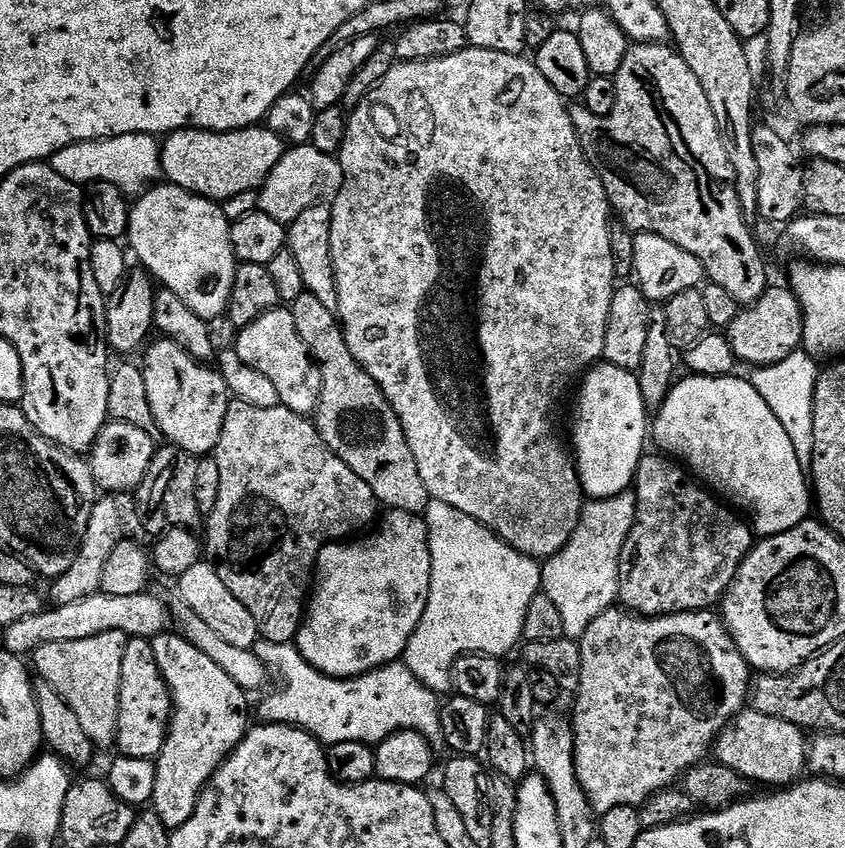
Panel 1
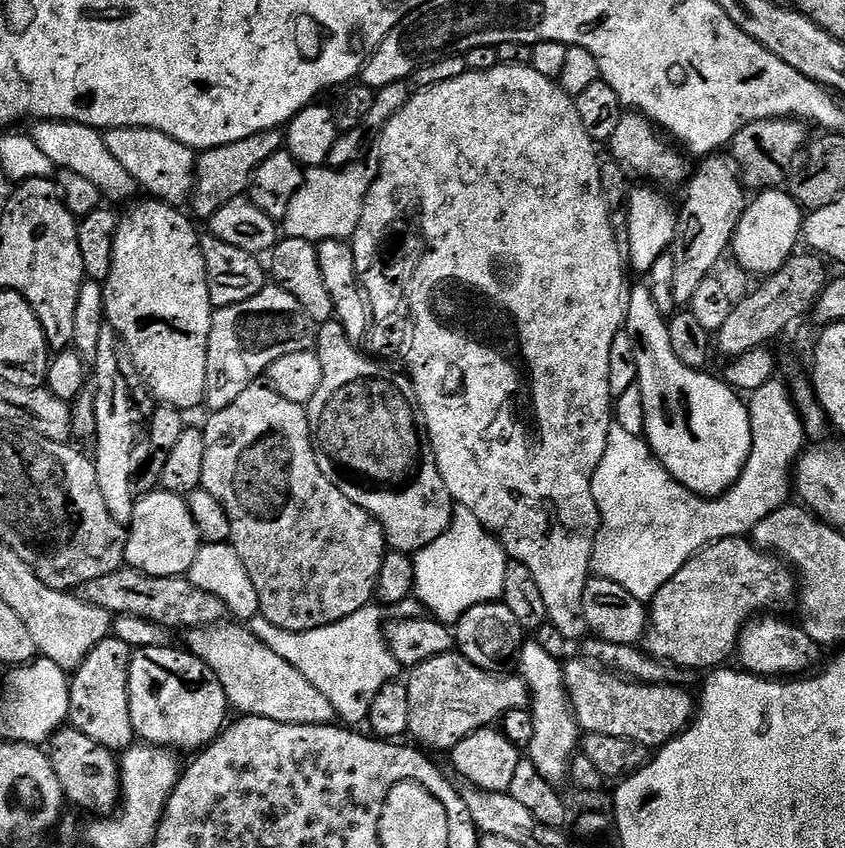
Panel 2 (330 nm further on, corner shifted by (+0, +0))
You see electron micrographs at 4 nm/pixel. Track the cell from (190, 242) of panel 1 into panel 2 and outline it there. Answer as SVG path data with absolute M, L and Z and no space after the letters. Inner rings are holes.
M41 120L31 125L30 135L38 142L38 150L50 158L53 166L63 166L69 172L82 174L82 178L90 178L94 186L98 186L103 199L128 200L138 192L136 179L126 174L126 169L118 163L118 158L110 154L104 145L104 137L97 129L85 124L75 124L72 120ZM64 164L64 165L60 165Z

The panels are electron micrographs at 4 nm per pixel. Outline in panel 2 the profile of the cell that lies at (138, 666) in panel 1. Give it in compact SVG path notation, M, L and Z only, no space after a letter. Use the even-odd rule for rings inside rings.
M109 634L82 662L82 666L71 673L70 710L71 727L82 730L86 738L94 738L102 746L117 754L137 743L138 737L130 714L130 662L134 649L118 637Z

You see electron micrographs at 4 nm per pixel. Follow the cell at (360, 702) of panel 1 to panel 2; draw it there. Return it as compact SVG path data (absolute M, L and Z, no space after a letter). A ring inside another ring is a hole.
M376 606L358 610L358 614L342 618L342 622L305 632L282 630L262 615L253 618L250 627L252 633L270 646L270 650L282 654L290 666L297 668L317 690L322 690L322 694L330 698L337 717L348 726L363 725L370 714L370 706L374 706L378 690L402 672L402 666L388 648L382 624L380 628L380 612Z

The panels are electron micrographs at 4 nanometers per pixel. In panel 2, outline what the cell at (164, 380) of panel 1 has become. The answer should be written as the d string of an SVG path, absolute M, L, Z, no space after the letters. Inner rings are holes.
M144 198L144 201L141 204L133 203L131 206L133 208L128 208L122 215L117 219L116 222L116 233L114 234L114 250L112 251L112 266L110 268L110 278L108 280L103 281L104 285L104 314L107 320L107 323L110 325L113 332L116 333L117 337L122 341L123 347L126 349L127 355L132 356L134 358L134 362L136 363L136 368L140 371L140 379L146 385L148 383L148 388L153 392L154 395L157 396L157 401L160 404L168 404L171 408L178 408L181 410L189 410L188 408L196 408L199 404L203 405L205 403L204 395L206 394L206 370L208 367L206 366L206 354L208 353L208 343L210 342L210 326L212 325L212 314L213 307L210 302L210 290L208 289L208 279L206 278L206 258L202 254L202 246L200 245L201 233L199 231L196 232L197 225L193 223L191 219L187 215L183 216L181 209L179 207L164 204L161 200L153 200L151 198Z

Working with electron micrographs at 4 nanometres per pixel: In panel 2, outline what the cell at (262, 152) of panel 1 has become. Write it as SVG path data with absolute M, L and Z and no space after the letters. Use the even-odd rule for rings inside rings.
M110 128L103 133L104 145L118 163L136 179L137 185L144 188L153 200L164 204L184 206L192 199L192 190L196 187L197 153L182 142L149 128Z

